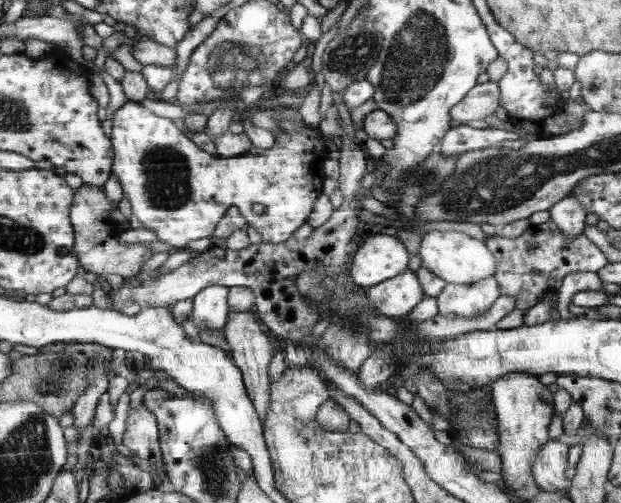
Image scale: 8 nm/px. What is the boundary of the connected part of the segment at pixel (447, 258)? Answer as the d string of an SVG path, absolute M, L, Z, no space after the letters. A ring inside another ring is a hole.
M433 230L422 234L419 258L423 266L442 278L446 284L473 284L494 276L497 259L487 241L470 238L461 232L439 232Z

